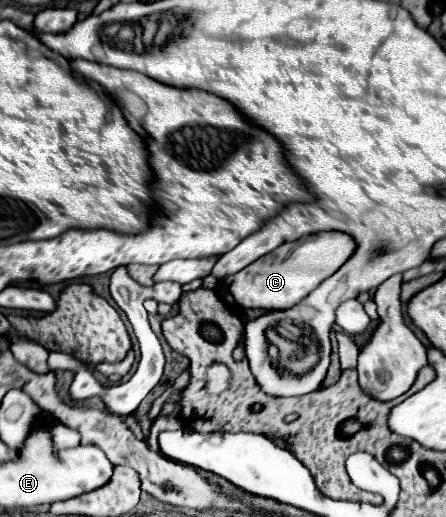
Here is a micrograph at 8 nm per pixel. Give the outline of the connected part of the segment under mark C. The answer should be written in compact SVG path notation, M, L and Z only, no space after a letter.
M319 232L303 236L297 242L287 242L281 248L261 256L231 278L221 280L219 294L229 294L233 304L239 308L287 310L307 298L325 278L329 278L353 254L353 248L353 238L343 232Z

